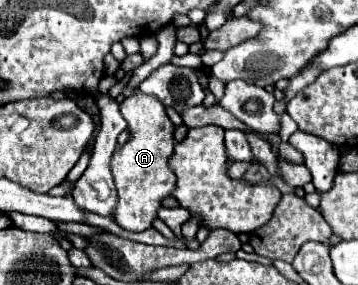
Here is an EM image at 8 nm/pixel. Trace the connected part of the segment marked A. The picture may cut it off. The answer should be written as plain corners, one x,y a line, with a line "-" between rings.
139,89
133,91
121,103
121,115
129,123
131,139
117,147
111,159
111,171
115,177
115,187
119,191
119,201
115,209
115,223
127,231
145,231
151,227
161,207
161,199
171,195
175,189
175,175
169,169
169,157
175,145
173,123
169,121
163,103
151,95
143,95

